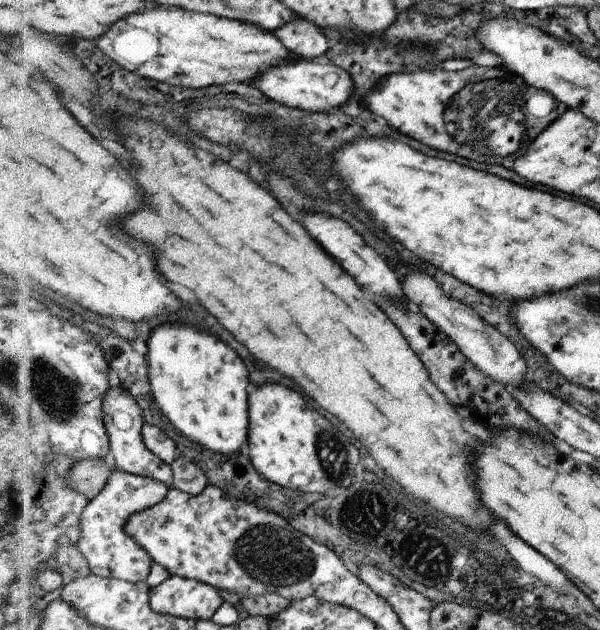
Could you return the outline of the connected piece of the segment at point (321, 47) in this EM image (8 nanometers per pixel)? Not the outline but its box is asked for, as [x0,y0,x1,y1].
[274,18,330,61]

